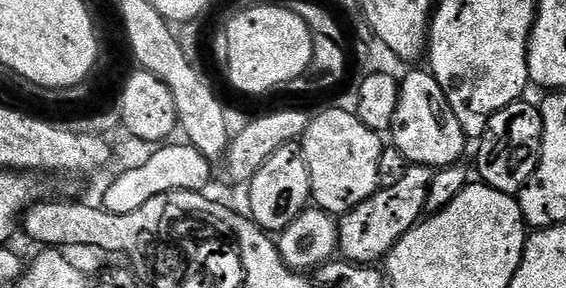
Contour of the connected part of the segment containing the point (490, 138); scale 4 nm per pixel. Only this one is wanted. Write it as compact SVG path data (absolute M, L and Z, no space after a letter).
M521 100L499 110L488 119L484 137L478 142L480 155L476 158L476 166L480 169L479 181L503 194L519 195L540 162L543 131L539 105L531 106L528 100Z

